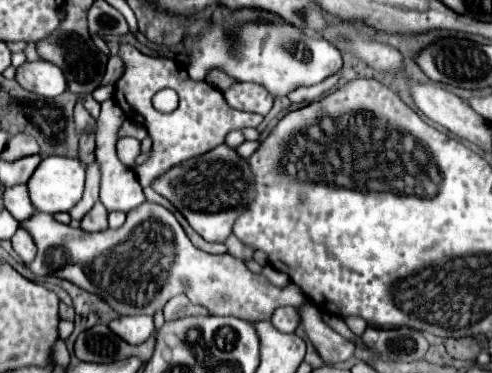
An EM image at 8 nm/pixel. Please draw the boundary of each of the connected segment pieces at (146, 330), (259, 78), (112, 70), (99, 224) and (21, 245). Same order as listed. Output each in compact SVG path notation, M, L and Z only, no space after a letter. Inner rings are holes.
M120 316L110 322L110 330L128 344L142 344L154 334L150 316Z
M276 18L276 24L250 22L244 28L240 28L238 36L240 38L232 48L232 42L226 38L222 26L212 26L192 48L188 76L192 80L204 80L210 68L220 68L232 78L240 82L256 82L264 86L274 98L280 98L300 86L318 84L342 68L342 56L328 40L324 40L322 36L308 38L302 30L294 28L292 24L284 24L284 20L280 18ZM300 42L304 42L308 48L308 60L298 60L292 54L292 50Z
M110 56L108 66L106 66L106 74L100 84L114 84L120 76L122 76L122 60L118 60L118 56Z
M102 202L94 204L94 208L82 218L82 230L86 232L100 232L108 228L108 210L104 208Z
M20 228L14 236L12 236L12 248L14 252L22 258L22 262L28 266L34 256L36 256L36 248L34 248L34 240L30 240L30 234L26 234L24 228Z

